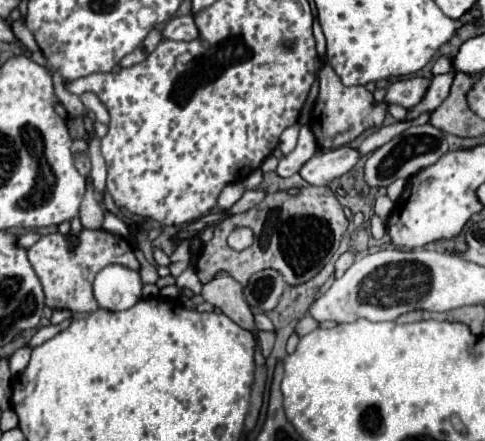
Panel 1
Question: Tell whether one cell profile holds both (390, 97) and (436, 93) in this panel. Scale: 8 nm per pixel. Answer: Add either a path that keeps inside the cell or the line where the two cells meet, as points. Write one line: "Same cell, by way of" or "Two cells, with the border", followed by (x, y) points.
Two cells, with the border (408, 109), (411, 109), (414, 105), (419, 104), (419, 102), (422, 100), (422, 97), (425, 95), (426, 89), (429, 88), (430, 80)

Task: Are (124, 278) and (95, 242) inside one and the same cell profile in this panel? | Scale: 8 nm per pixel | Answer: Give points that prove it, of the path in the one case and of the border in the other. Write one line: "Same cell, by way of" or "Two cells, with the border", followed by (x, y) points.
Two cells, with the border (100, 307), (97, 304), (97, 300), (95, 300), (93, 282), (103, 268), (118, 264), (138, 271)

